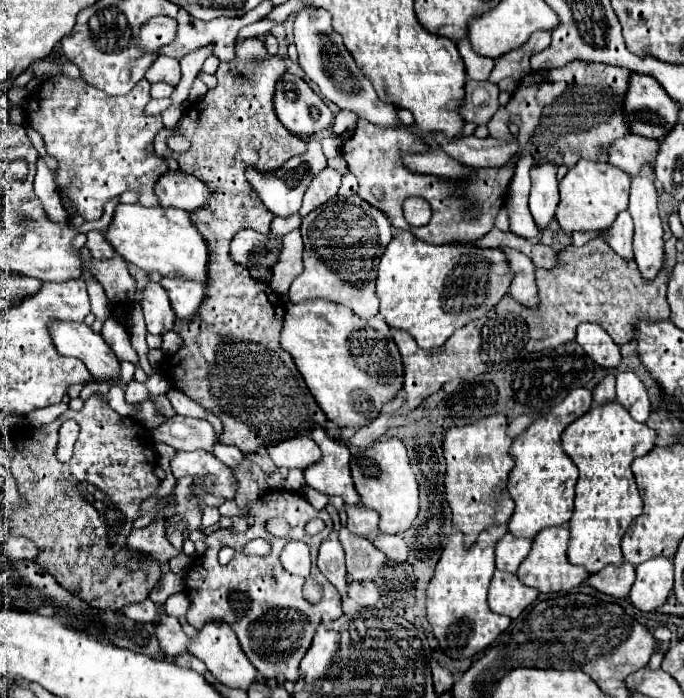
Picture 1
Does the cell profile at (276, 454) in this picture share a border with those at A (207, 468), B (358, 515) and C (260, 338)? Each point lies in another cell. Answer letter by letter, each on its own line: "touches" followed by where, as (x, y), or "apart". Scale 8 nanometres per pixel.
A: apart
B: apart
C: touches (287, 439)

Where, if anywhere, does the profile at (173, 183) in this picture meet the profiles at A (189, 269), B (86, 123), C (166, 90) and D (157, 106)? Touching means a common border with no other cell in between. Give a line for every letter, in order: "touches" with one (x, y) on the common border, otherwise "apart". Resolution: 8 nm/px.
A: touches (174, 207)
B: touches (154, 186)
C: apart
D: apart

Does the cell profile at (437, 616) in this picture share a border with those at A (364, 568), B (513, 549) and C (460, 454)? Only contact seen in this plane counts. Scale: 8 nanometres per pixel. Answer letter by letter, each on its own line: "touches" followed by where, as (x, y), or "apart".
A: apart
B: touches (494, 549)
C: touches (478, 536)

